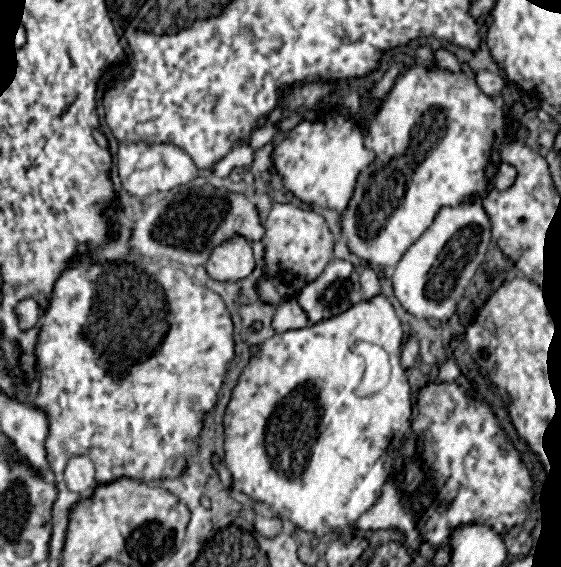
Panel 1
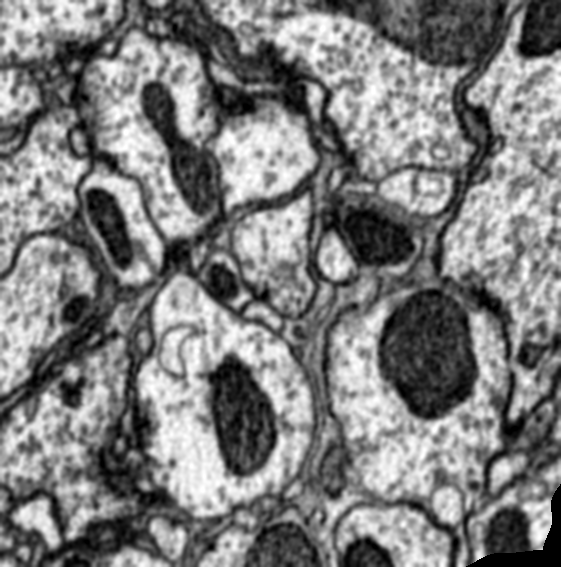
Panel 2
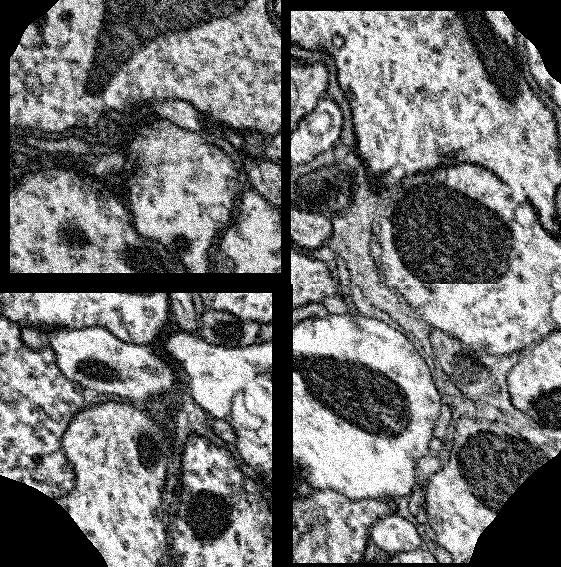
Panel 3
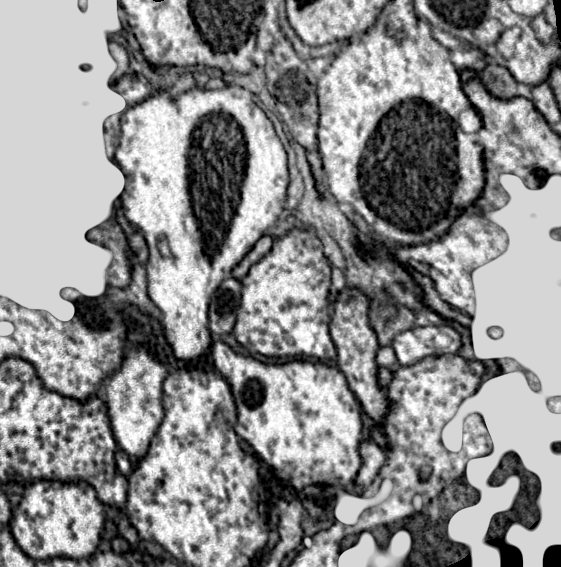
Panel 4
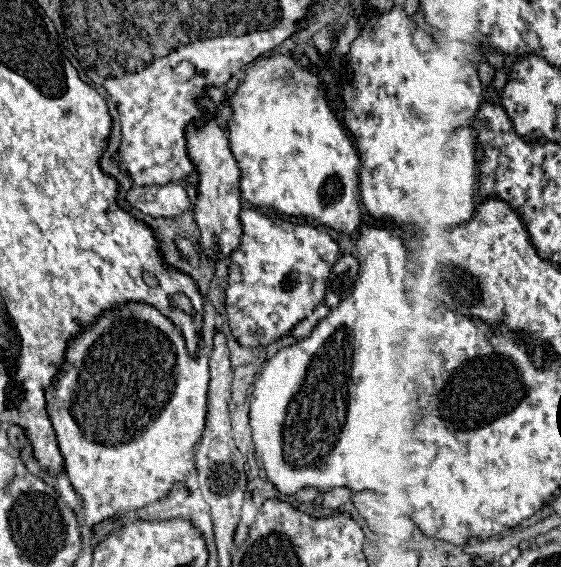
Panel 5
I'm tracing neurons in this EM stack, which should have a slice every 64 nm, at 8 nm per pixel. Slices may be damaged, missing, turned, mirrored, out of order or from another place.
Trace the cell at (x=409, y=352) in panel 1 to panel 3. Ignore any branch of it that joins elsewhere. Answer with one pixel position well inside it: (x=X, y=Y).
(x=221, y=429)

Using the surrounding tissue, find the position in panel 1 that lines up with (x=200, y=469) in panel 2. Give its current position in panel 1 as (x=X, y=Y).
(x=327, y=480)

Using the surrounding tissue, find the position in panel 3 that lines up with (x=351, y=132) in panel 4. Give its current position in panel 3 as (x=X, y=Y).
(x=458, y=295)

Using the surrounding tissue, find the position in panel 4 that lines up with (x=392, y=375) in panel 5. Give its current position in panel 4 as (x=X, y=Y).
(x=157, y=227)

